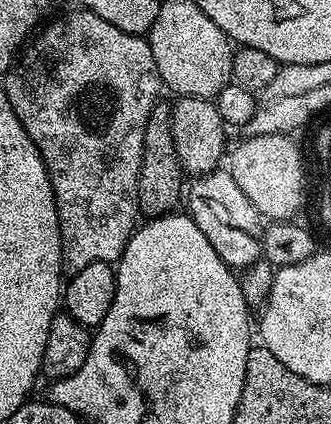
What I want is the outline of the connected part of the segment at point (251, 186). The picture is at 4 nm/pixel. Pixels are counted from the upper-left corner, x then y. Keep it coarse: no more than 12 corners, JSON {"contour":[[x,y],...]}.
{"contour":[[286,134],[246,136],[228,171],[259,217],[302,208],[302,152]]}

